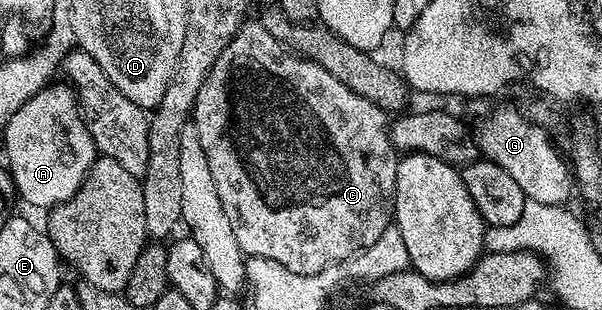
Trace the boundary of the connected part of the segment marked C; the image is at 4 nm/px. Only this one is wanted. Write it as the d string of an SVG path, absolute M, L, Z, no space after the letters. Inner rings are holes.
M246 20L241 23L232 42L230 42L227 48L223 48L219 60L215 60L215 64L209 69L207 80L199 92L197 101L193 103L191 122L192 125L197 127L199 132L199 144L203 144L203 152L207 156L207 164L211 167L211 176L215 180L215 188L219 192L219 200L223 200L223 212L227 212L227 220L231 220L231 232L235 236L235 240L239 240L239 248L242 254L250 258L275 260L275 264L283 264L283 268L291 268L291 272L314 274L315 272L323 272L328 266L338 266L340 262L347 261L354 254L360 254L361 251L371 248L371 244L375 244L375 240L379 240L379 236L383 236L385 229L394 221L393 197L395 196L395 172L397 171L399 161L399 151L393 146L393 141L389 139L390 119L388 117L385 119L384 112L377 106L380 105L374 99L364 98L355 92L351 92L351 88L347 88L347 84L343 84L343 80L331 76L331 72L327 72L327 68L319 68L319 64L308 62L300 54L288 50L282 42L275 40L275 36L271 36L271 32L267 32L267 28L263 28L261 21L253 20L252 22L252 20Z

